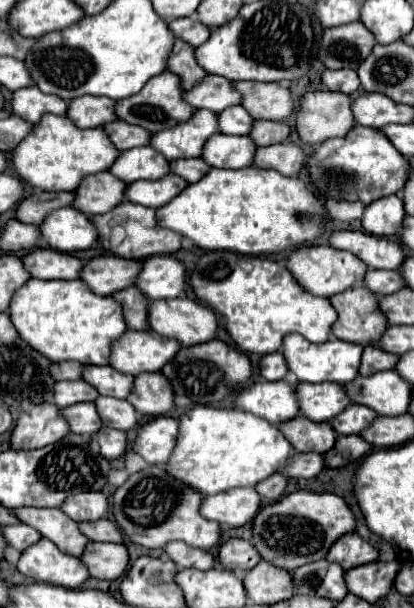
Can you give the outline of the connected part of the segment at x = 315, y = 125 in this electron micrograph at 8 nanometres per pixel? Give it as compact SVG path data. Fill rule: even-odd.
M313 91L303 97L301 109L297 111L297 133L305 143L319 145L333 137L345 137L355 127L355 117L351 113L353 97L335 91Z

